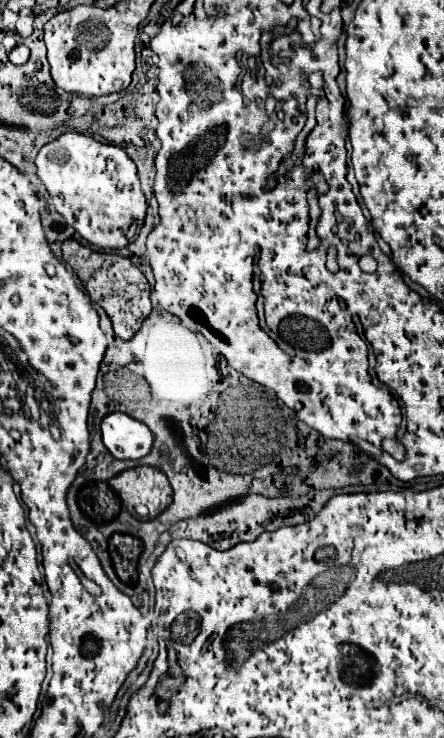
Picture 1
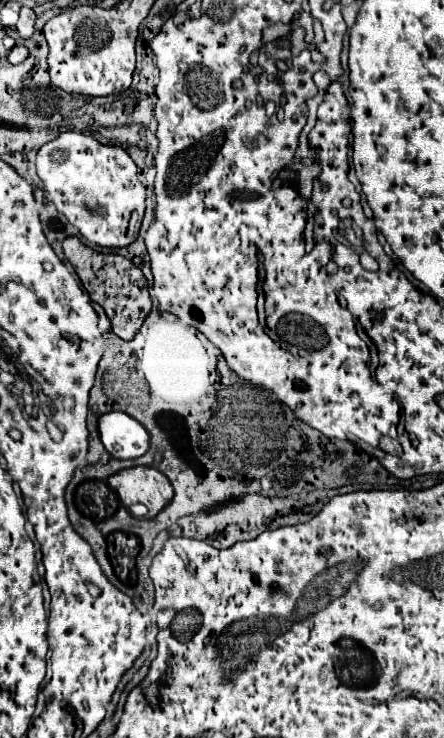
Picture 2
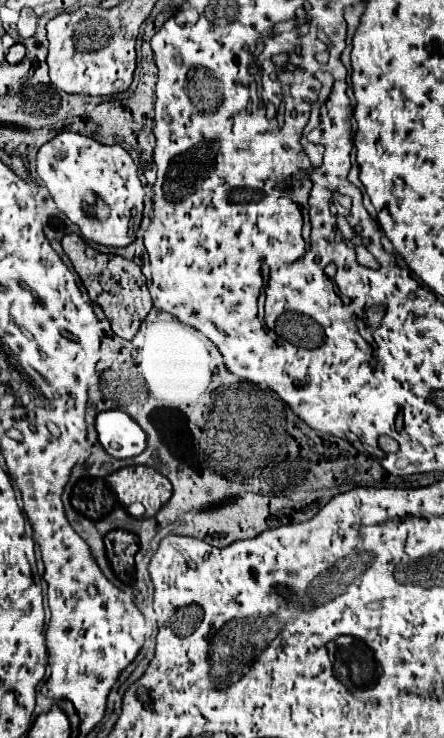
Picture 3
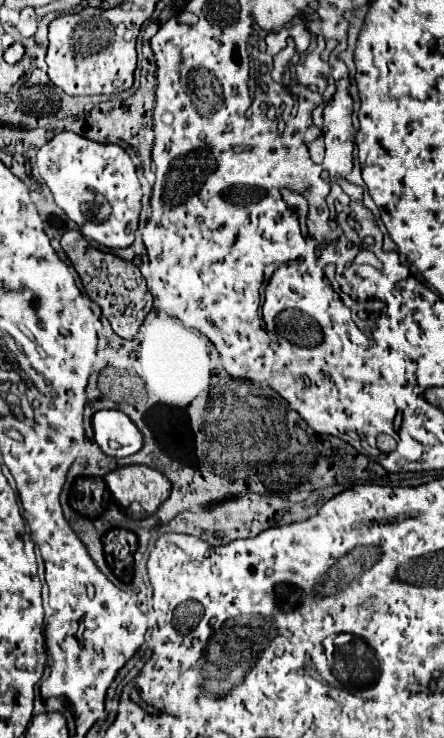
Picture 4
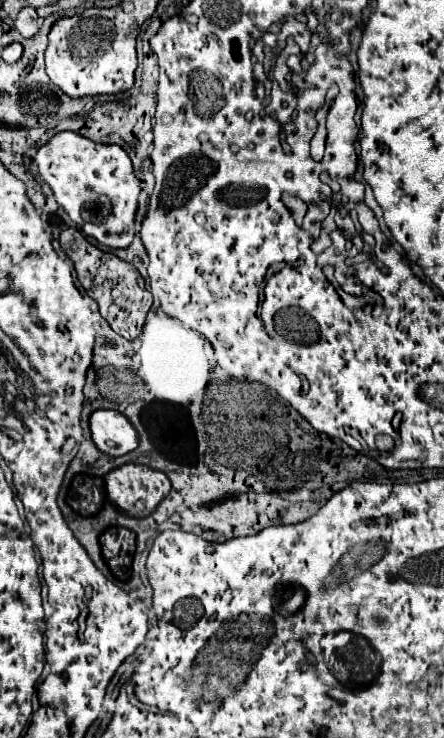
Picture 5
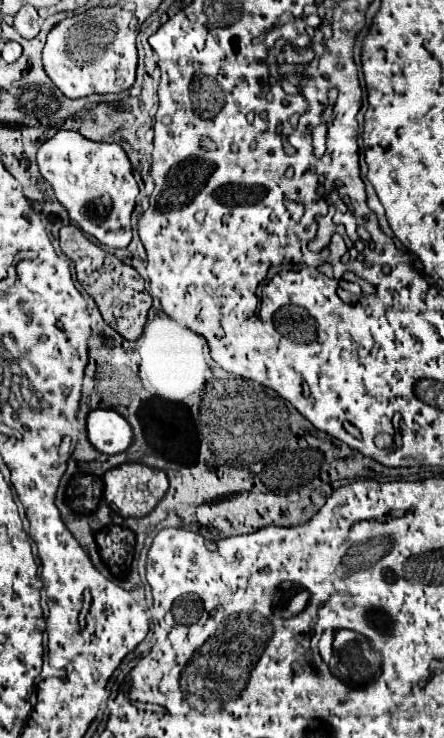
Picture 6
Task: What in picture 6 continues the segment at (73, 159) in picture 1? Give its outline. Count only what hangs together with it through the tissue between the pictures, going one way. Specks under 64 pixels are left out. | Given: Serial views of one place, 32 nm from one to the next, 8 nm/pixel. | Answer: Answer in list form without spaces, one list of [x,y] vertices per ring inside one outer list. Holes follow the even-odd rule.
[[[60,130],[38,150],[40,174],[52,184],[58,202],[68,210],[70,218],[110,248],[126,248],[132,240],[130,216],[138,196],[138,184],[126,152],[118,144],[102,144],[84,138],[78,132]]]

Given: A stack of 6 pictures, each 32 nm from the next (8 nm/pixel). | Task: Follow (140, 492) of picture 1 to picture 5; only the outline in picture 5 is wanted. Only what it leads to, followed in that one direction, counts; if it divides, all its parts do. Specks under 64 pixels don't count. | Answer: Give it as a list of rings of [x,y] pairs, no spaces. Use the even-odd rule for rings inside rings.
[[[124,464],[120,468],[114,468],[104,476],[104,484],[106,484],[108,500],[114,502],[122,514],[138,516],[138,518],[148,516],[152,510],[156,510],[156,506],[170,492],[170,480],[166,478],[166,474],[144,464]]]

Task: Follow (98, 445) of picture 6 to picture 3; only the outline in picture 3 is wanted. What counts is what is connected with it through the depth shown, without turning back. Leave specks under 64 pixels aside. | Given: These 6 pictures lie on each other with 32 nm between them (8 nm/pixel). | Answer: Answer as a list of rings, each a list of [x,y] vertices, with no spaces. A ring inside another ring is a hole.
[[[118,410],[98,412],[96,434],[102,448],[114,458],[132,458],[146,448],[146,434],[130,420],[128,414]]]

